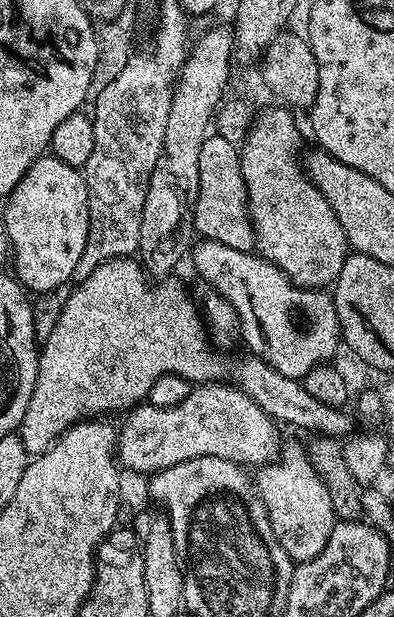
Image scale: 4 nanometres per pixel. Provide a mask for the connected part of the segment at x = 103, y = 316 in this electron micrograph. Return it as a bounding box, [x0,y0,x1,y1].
[17,257,355,457]

